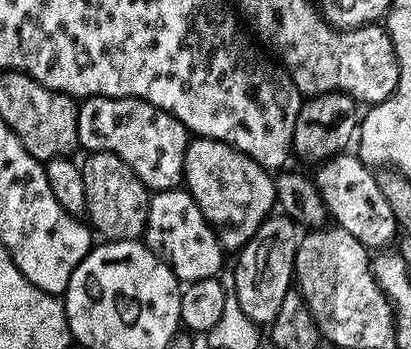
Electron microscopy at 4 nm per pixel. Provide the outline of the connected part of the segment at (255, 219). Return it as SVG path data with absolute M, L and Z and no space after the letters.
M195 136L188 141L183 182L227 252L241 250L254 238L257 228L270 217L277 204L275 181L269 171L248 154L212 138Z

